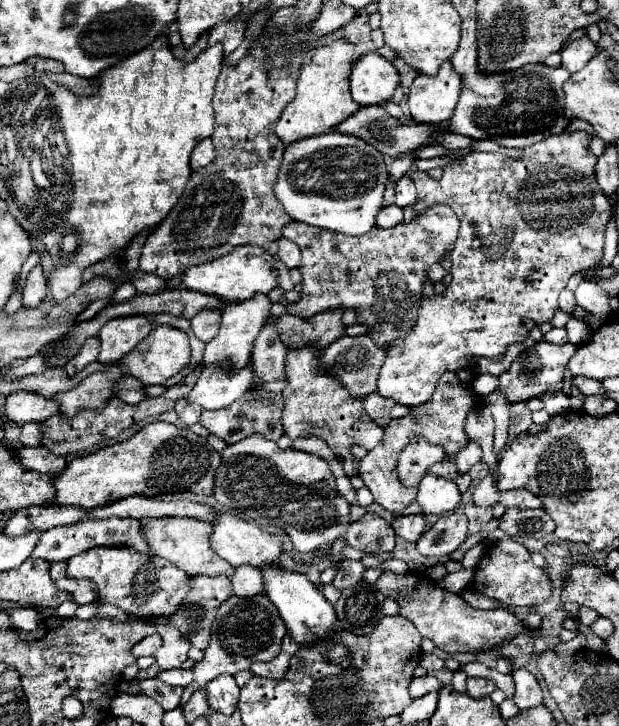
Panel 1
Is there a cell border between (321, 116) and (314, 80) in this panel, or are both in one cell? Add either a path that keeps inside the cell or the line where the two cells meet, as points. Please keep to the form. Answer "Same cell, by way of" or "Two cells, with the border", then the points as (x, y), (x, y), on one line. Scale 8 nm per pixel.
Same cell, by way of (322, 99)

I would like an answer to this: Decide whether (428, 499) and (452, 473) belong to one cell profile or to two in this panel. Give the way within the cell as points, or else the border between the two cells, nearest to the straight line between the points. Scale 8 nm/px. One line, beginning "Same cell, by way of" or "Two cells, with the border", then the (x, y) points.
Two cells, with the border (427, 473), (455, 482)

